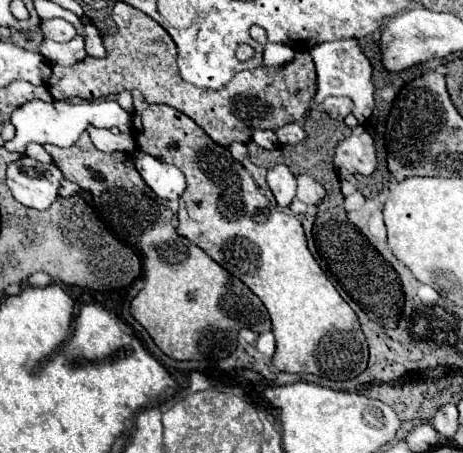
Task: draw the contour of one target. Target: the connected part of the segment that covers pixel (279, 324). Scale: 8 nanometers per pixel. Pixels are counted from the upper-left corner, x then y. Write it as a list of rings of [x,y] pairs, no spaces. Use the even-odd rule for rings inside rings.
[[[139,92],[133,94],[133,134],[137,148],[151,156],[161,156],[165,162],[177,166],[187,178],[187,190],[179,198],[179,226],[177,232],[201,250],[205,250],[219,266],[239,278],[253,294],[265,304],[277,350],[273,364],[281,372],[309,372],[329,380],[351,380],[357,378],[367,368],[367,340],[361,332],[359,320],[351,306],[337,294],[331,280],[325,276],[321,266],[311,256],[301,222],[285,212],[273,208],[273,204],[263,196],[251,178],[251,174],[237,162],[231,152],[215,144],[201,126],[197,126],[189,116],[175,110],[167,104],[147,104]],[[171,142],[177,142],[175,148],[169,148]]]

